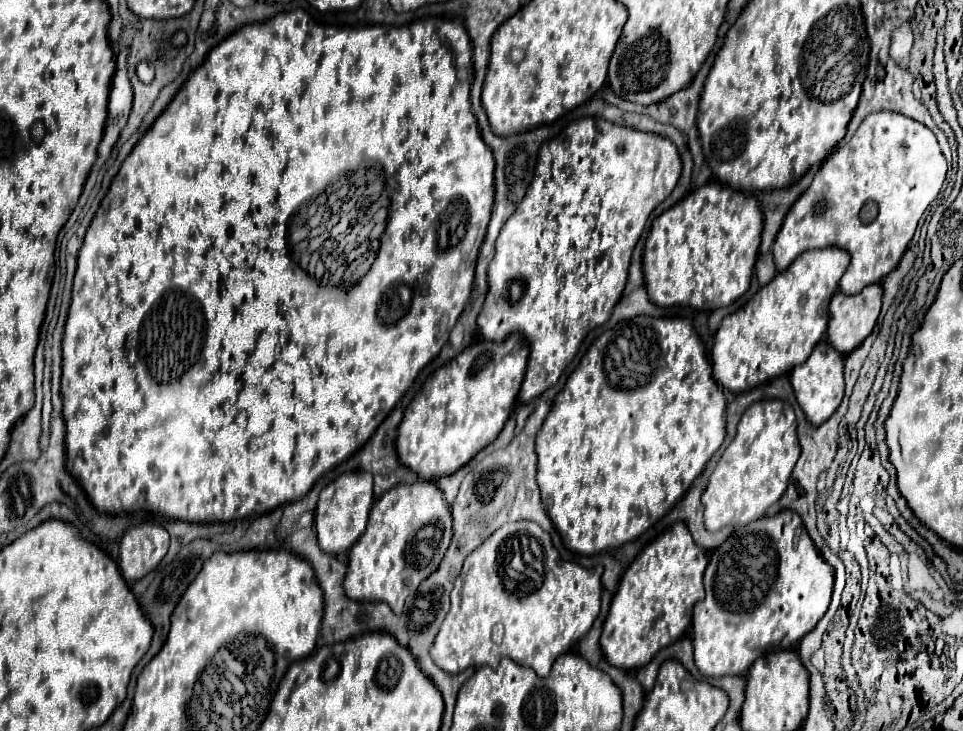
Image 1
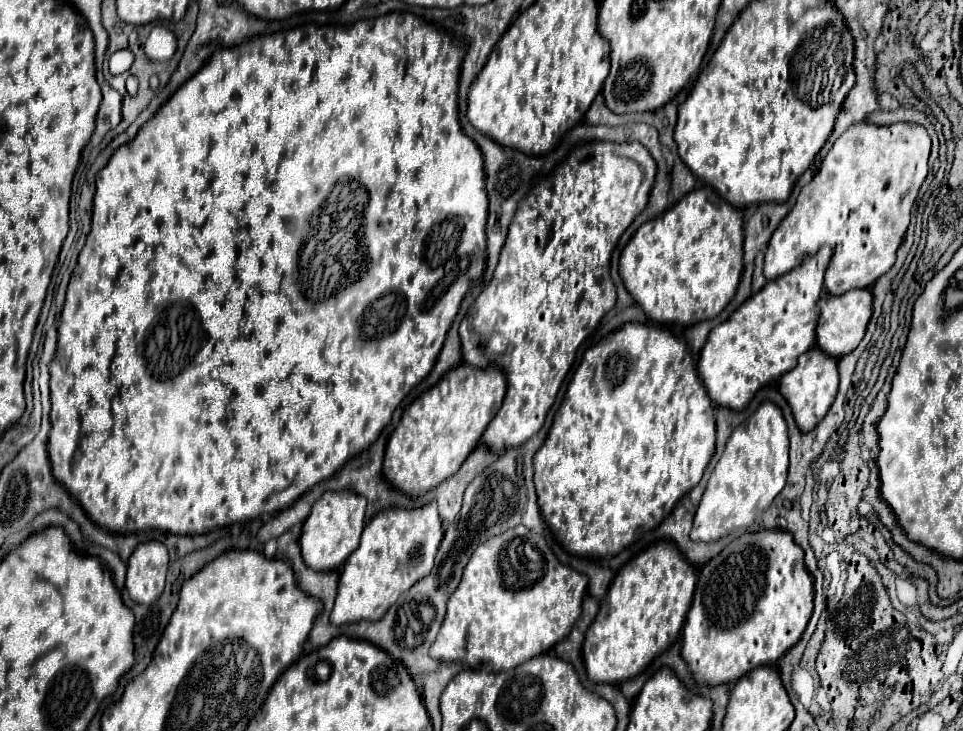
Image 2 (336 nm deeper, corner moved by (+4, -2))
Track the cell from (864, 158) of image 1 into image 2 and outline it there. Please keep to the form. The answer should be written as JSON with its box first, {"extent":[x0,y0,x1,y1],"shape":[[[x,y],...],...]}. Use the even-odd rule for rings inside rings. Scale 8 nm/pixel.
{"extent":[765,121,931,295],"shape":[[[867,121],[853,123],[853,125],[833,143],[831,151],[829,151],[827,157],[823,159],[823,163],[821,163],[819,171],[815,173],[815,177],[801,189],[801,193],[799,193],[799,197],[797,197],[793,209],[791,209],[791,211],[785,215],[785,219],[777,225],[777,229],[775,229],[775,233],[773,233],[771,241],[769,241],[769,247],[767,247],[767,251],[765,251],[765,277],[767,277],[767,281],[777,279],[777,277],[785,275],[789,269],[793,269],[795,265],[799,265],[799,261],[801,261],[803,255],[811,255],[811,253],[815,253],[821,245],[829,245],[829,247],[833,249],[833,259],[831,259],[831,263],[829,263],[829,267],[827,267],[827,273],[825,273],[825,287],[829,287],[829,293],[831,293],[831,295],[843,295],[843,293],[847,293],[847,291],[851,291],[851,289],[859,289],[859,287],[865,289],[865,287],[871,287],[871,285],[877,281],[877,277],[881,277],[881,275],[883,275],[887,269],[891,269],[891,265],[895,263],[895,253],[897,253],[899,245],[903,243],[905,231],[907,231],[909,221],[911,221],[911,211],[913,211],[913,207],[917,205],[919,189],[921,189],[921,185],[925,183],[925,179],[927,179],[927,175],[929,175],[929,165],[927,165],[929,153],[931,153],[931,139],[929,139],[927,131],[923,129],[923,125],[915,125],[915,123],[871,125],[871,123],[867,123]]]}

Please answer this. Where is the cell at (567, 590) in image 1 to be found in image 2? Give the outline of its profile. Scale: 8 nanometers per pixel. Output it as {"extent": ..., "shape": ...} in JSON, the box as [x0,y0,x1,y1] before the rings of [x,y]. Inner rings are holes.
{"extent":[429,525,587,671],"shape":[[[523,525],[507,529],[505,533],[481,543],[469,559],[459,587],[447,601],[447,615],[437,639],[429,649],[429,655],[439,661],[459,661],[469,667],[485,663],[489,669],[509,671],[519,667],[523,661],[551,651],[571,633],[581,615],[581,603],[587,593],[587,577],[583,573],[577,573],[569,567],[569,591],[565,591],[565,579],[567,565],[559,563],[539,533]]]}

